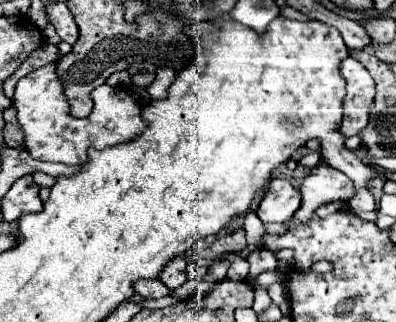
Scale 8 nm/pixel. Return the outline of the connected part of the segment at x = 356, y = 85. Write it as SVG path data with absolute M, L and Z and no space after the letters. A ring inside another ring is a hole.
M350 56L342 60L340 68L346 80L342 134L348 138L358 134L368 124L370 106L374 102L374 80L370 72Z

